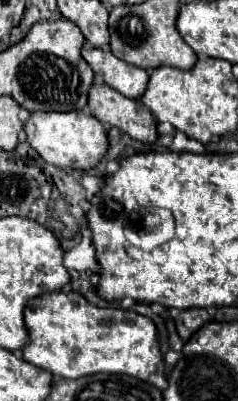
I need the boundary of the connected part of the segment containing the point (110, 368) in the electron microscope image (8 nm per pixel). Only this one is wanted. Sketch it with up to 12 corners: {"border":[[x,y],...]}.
{"border":[[77,291],[43,293],[23,317],[21,359],[57,379],[163,361],[135,311]]}

